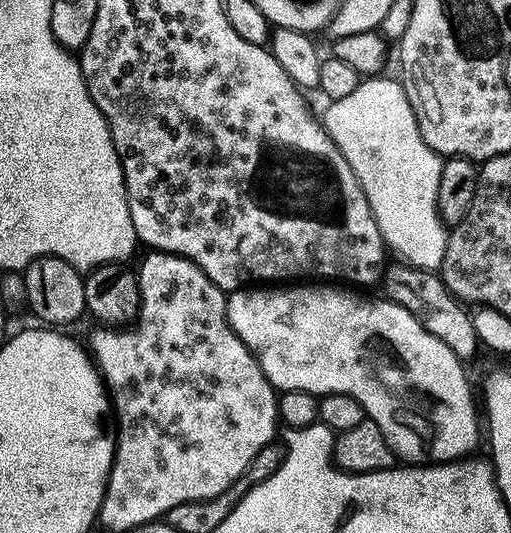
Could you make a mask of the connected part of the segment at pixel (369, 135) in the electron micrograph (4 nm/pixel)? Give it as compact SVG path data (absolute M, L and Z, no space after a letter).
M385 77L366 79L362 86L357 88L356 93L334 101L333 139L336 146L345 154L346 161L353 168L362 189L365 190L388 249L392 253L397 252L404 265L418 268L420 272L438 273L445 260L449 235L448 225L443 223L443 218L439 215L439 191L445 160L433 150L429 150L425 138L421 138L417 118L409 106L409 98L402 83L398 79L389 80Z

